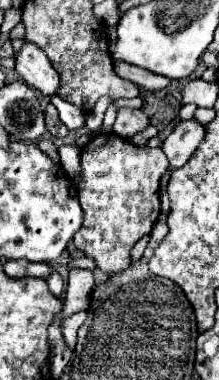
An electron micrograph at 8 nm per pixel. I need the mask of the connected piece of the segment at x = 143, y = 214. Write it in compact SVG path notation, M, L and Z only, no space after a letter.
M107 132L93 136L81 148L81 178L77 196L85 212L81 230L73 236L75 248L93 258L97 268L109 276L131 266L131 248L151 232L159 216L159 182L167 170L161 148L139 148L133 142Z

